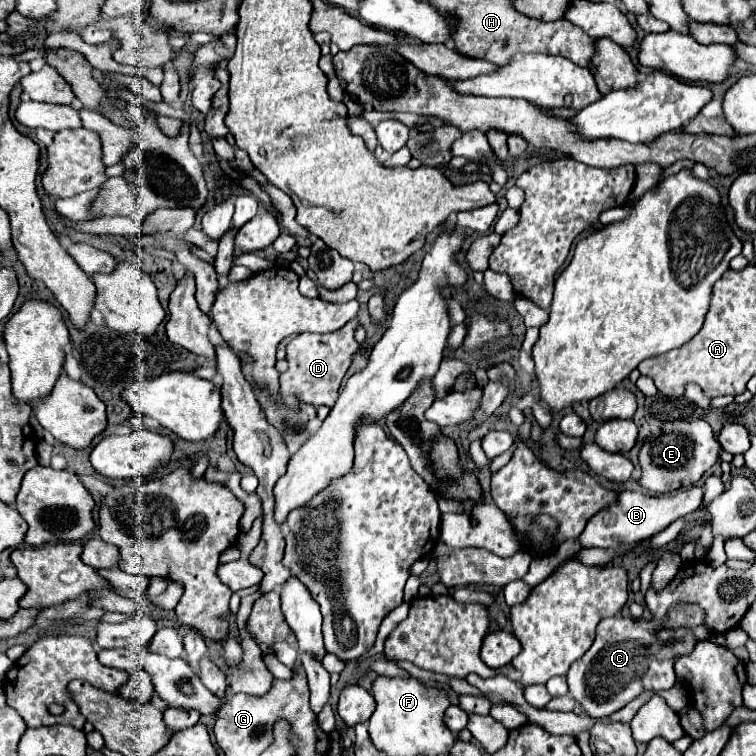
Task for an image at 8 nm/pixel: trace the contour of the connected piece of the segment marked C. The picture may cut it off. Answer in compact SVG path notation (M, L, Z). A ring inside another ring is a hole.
M675 604L669 610L669 618L665 624L661 622L641 622L627 616L613 616L607 620L601 620L597 626L595 642L587 650L585 656L581 656L567 672L567 684L569 694L581 704L581 708L591 718L603 718L631 700L635 700L643 690L669 690L675 684L675 672L673 672L673 658L679 654L687 654L693 650L695 640L691 636L677 640L675 646L665 646L655 638L655 632L661 628L677 628L677 626L697 626L703 624L703 610L697 604Z

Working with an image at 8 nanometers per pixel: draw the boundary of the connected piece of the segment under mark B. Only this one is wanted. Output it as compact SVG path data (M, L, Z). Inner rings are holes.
M693 486L691 490L679 492L675 496L647 496L631 490L619 492L615 502L611 502L607 508L591 516L583 534L579 536L579 542L583 548L619 548L623 544L645 542L651 536L665 530L677 518L685 518L693 514L701 506L701 500L703 500L703 490L699 486Z

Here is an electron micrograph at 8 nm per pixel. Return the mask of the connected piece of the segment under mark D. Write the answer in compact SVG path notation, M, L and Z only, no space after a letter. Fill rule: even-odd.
M359 318L349 320L343 328L329 334L299 334L287 344L287 362L289 370L279 376L281 392L285 396L295 394L305 404L313 406L333 406L339 398L339 388L345 372L353 362L353 354L359 352L359 344L355 342L355 330L359 326Z

